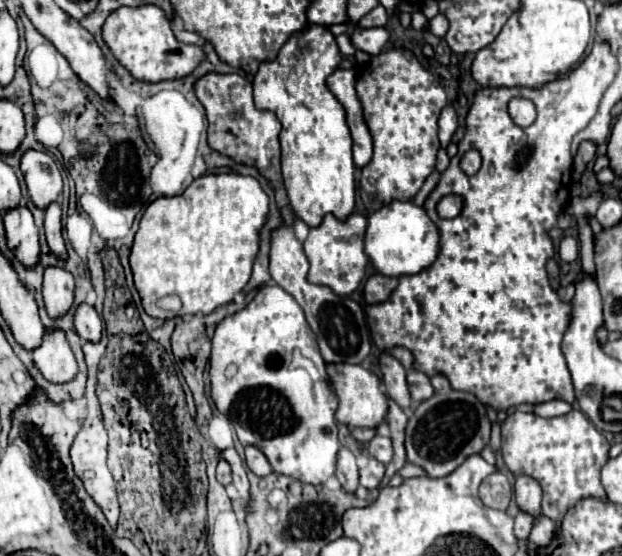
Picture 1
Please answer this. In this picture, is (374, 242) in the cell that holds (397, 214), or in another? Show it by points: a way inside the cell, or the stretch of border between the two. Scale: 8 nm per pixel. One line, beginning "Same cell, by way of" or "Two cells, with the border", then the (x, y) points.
Same cell, by way of (385, 230)

